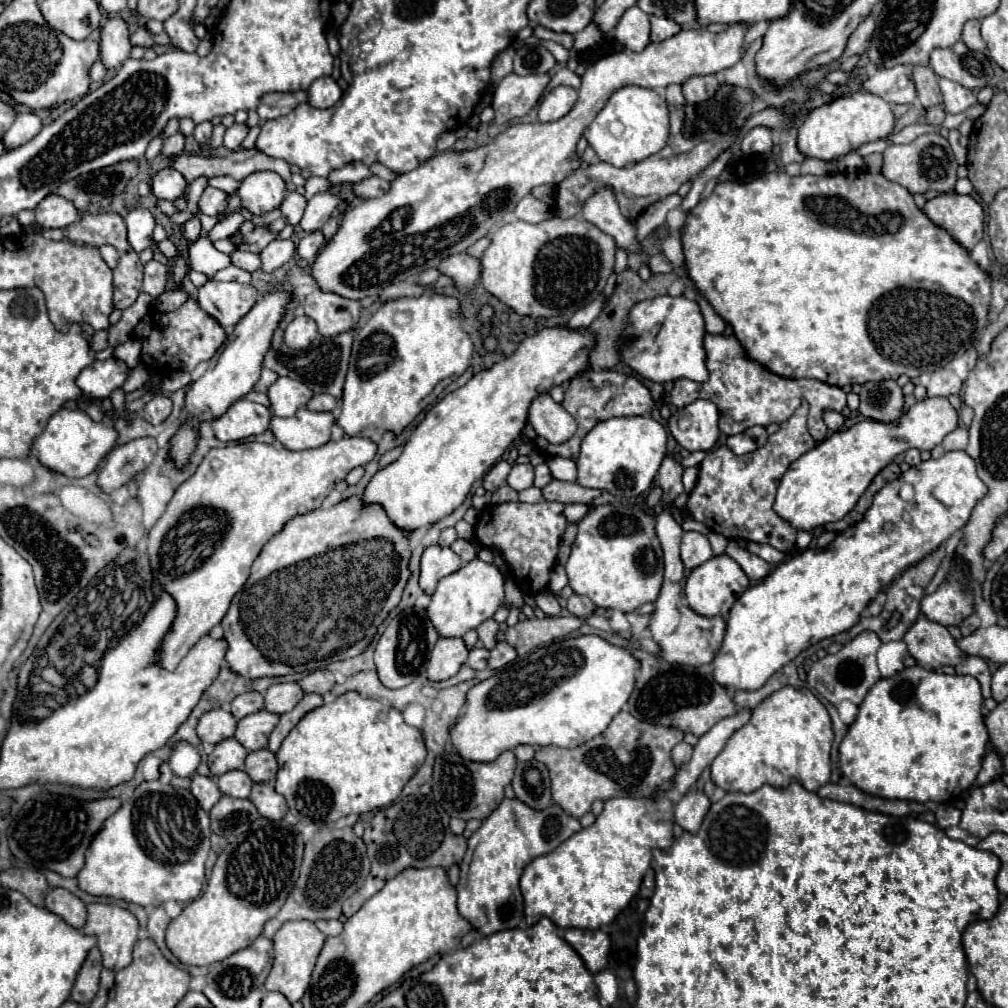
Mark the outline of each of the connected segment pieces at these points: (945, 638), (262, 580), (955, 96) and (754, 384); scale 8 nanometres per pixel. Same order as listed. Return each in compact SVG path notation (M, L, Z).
M924 615L918 617L916 625L908 629L904 637L910 655L926 667L940 669L944 665L960 665L966 653L956 645L954 637L946 627L928 621Z
M360 497L340 501L330 509L294 517L284 529L264 545L252 565L248 583L236 593L228 613L222 619L224 639L228 643L226 663L230 671L246 679L280 677L304 669L326 669L330 663L356 657L372 643L378 625L400 603L408 571L408 533L396 529L380 505L364 507Z
M938 79L938 85L942 89L944 95L944 107L948 113L962 113L968 107L976 105L976 97L970 89L964 89L962 85L956 85L956 81L948 81L948 79Z
M706 335L704 337L706 351L706 367L710 371L710 379L706 383L696 383L688 379L678 379L670 393L670 401L676 407L686 407L696 399L708 399L718 405L720 413L728 421L728 425L720 425L726 435L736 435L748 427L770 423L784 423L802 403L802 397L810 405L808 413L808 431L816 443L826 439L826 425L822 419L824 411L842 411L846 407L846 393L840 387L826 385L816 379L784 379L772 375L758 361L752 361L738 339L734 335Z

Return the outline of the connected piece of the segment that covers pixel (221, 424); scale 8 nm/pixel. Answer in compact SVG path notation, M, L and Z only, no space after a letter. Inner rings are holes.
M238 399L224 417L212 423L212 429L220 441L240 441L264 433L270 425L270 417L270 409L264 405Z

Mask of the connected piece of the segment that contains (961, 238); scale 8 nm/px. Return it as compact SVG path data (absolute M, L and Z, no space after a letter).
M944 193L926 201L924 213L934 225L946 229L966 251L972 251L984 237L984 211L970 195Z

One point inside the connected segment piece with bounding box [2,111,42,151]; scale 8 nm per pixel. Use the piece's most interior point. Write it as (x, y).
(26, 127)

